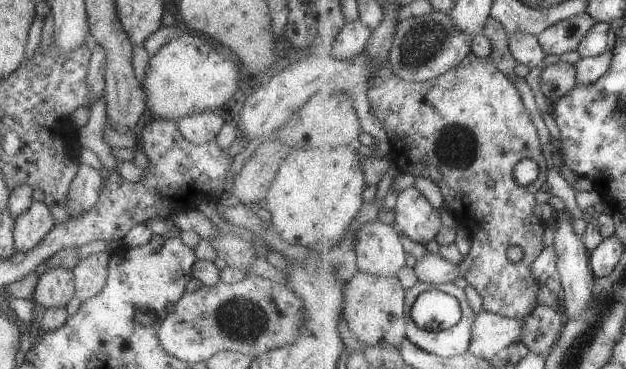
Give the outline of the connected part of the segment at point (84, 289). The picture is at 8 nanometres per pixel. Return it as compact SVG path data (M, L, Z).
M100 250L77 261L77 265L71 270L75 286L74 296L80 303L94 298L103 289L109 257L110 254Z

